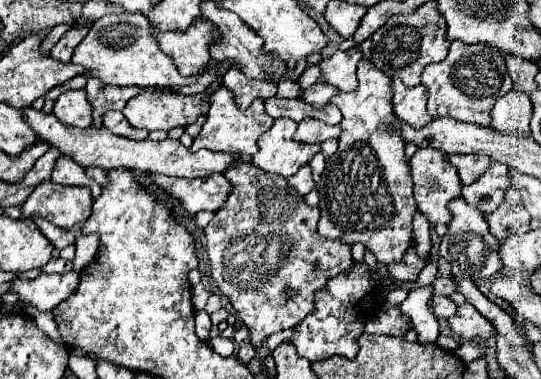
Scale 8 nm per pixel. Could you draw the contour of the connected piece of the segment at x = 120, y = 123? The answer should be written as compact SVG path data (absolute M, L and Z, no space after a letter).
M106 112L106 116L104 116L104 128L108 128L110 132L114 132L118 136L132 138L132 140L146 140L148 138L148 132L146 130L130 128L130 124L122 116L122 112Z

